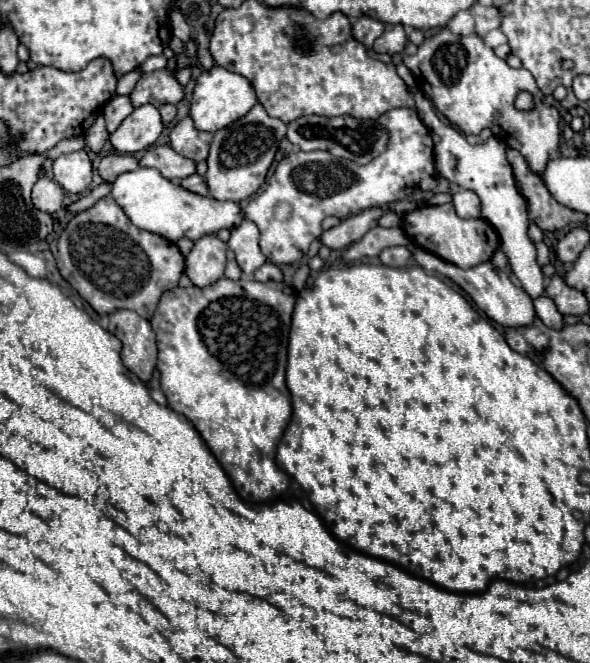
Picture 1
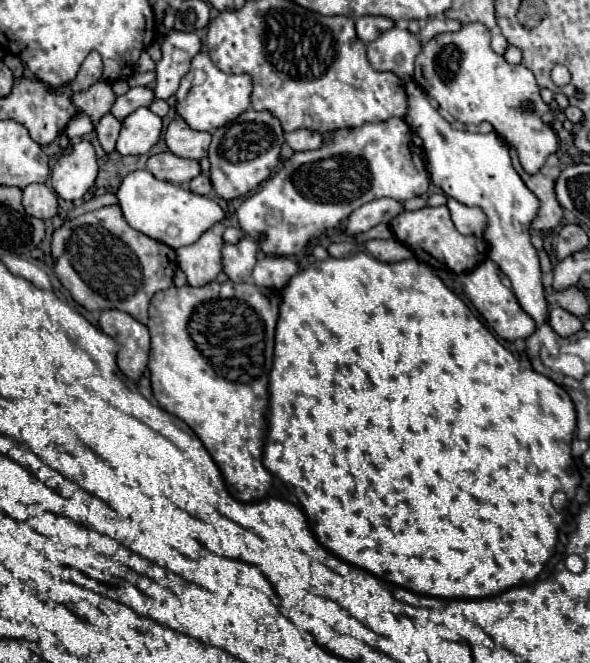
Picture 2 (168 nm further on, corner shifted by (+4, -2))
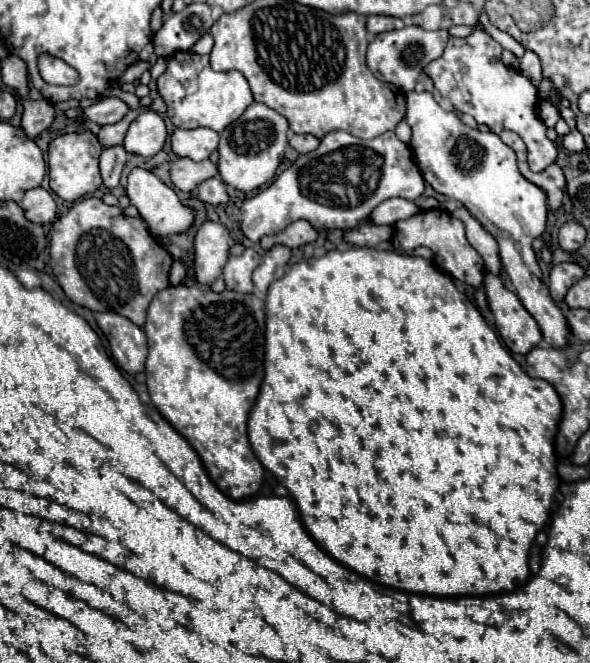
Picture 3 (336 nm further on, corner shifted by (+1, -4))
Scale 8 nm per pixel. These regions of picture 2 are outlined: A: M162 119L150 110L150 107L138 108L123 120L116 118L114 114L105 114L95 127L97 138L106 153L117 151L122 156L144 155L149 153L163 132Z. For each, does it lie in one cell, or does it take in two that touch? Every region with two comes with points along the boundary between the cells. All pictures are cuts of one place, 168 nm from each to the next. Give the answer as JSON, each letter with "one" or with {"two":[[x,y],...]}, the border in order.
{"A":{"two":[[123,120],[115,141],[115,150]]}}

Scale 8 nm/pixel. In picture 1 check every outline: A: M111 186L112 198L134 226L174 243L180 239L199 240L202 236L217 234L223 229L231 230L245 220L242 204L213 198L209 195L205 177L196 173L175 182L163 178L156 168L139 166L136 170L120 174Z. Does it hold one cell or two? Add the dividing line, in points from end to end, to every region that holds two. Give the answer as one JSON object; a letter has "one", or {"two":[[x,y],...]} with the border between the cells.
{"A":{"two":[[178,182],[189,191],[194,191],[201,195],[209,195]]}}

